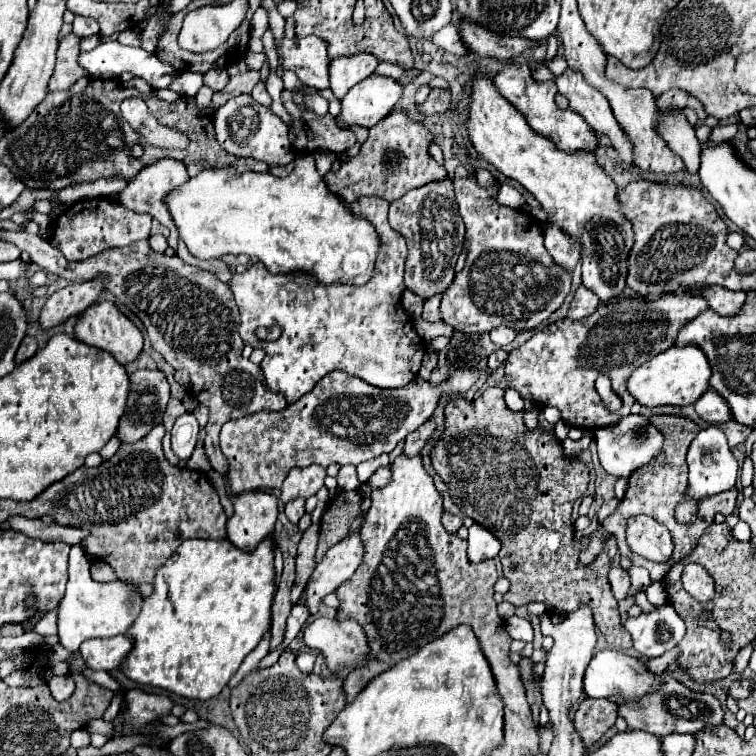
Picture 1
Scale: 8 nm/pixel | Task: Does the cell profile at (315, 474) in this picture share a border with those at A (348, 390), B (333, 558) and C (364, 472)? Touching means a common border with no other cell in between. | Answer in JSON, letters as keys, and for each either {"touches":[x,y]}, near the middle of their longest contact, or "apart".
{"A":{"touches":[300,467]},"B":"apart","C":"apart"}

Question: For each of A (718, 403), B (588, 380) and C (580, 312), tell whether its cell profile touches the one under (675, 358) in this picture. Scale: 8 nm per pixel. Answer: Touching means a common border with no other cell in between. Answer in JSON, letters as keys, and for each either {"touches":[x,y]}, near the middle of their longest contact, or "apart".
{"A":{"touches":[700,395]},"B":{"touches":[638,367]},"C":"apart"}

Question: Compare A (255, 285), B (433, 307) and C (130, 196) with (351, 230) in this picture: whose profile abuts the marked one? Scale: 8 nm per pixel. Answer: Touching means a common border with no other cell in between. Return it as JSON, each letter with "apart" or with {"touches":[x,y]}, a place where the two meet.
{"A":{"touches":[337,282]},"B":"apart","C":{"touches":[169,211]}}

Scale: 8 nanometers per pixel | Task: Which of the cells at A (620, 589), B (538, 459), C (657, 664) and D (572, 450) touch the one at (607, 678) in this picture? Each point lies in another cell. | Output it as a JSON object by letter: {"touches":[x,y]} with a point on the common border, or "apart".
{"A":"apart","B":{"touches":[616,648]},"C":{"touches":[649,670]},"D":"apart"}

